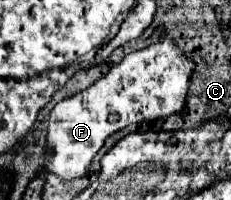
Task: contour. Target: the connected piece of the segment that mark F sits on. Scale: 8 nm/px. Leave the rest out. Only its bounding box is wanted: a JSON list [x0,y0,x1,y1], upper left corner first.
[44,39,194,181]

